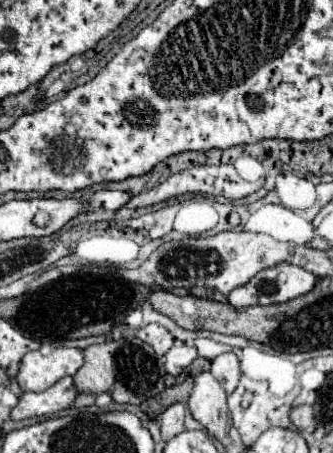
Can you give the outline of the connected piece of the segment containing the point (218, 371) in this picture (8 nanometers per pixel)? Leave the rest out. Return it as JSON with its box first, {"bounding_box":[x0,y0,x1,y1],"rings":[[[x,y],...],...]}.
{"bounding_box":[211,353,241,393],"rings":[[[223,353],[211,361],[211,373],[215,375],[215,379],[219,379],[225,391],[231,393],[237,387],[241,377],[239,359],[235,357],[235,353]]]}

